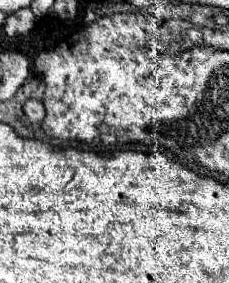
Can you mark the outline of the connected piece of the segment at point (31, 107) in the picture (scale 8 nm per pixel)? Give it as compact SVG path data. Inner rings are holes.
M26 100L24 112L26 112L26 116L30 118L30 122L36 122L36 124L40 124L40 122L44 120L44 116L46 116L44 104L42 104L40 100Z

